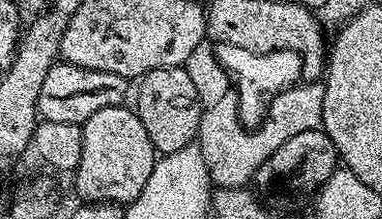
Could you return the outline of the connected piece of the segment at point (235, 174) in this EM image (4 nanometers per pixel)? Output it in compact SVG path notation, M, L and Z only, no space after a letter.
M303 82L295 87L283 89L271 104L267 119L255 131L242 127L238 115L237 93L234 89L219 102L207 106L198 128L196 144L202 151L204 162L210 171L211 182L219 188L235 189L247 186L257 174L260 166L271 157L277 147L300 135L301 131L319 128L323 117L323 82Z

